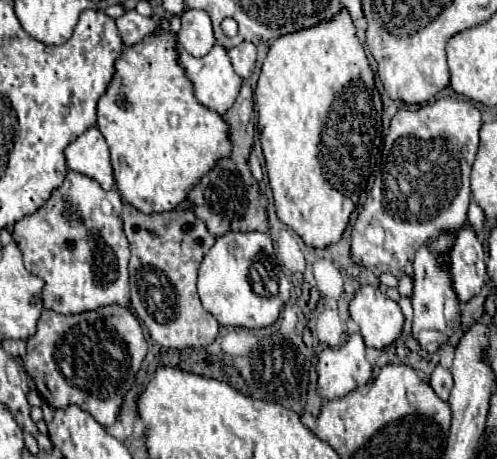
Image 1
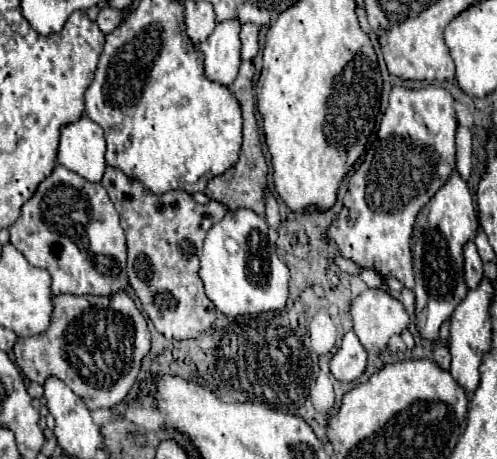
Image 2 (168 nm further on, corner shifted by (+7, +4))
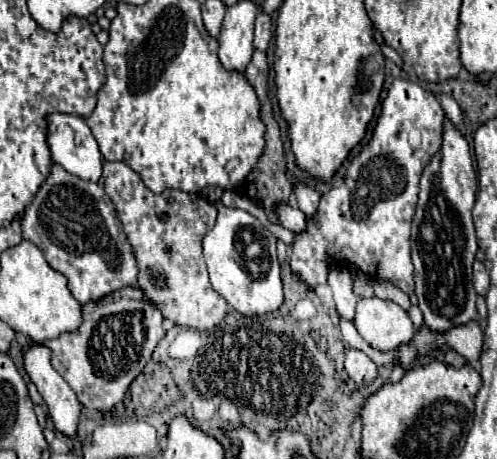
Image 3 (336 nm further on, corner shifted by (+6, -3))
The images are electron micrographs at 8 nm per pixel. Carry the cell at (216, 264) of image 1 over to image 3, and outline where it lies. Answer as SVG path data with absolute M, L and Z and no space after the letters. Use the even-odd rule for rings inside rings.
M217 205L217 209L217 223L203 239L203 255L213 289L241 315L267 315L271 311L277 311L285 303L275 249L277 237L247 211L227 209L223 205ZM245 233L253 237L253 245L247 245L247 241L243 239ZM255 241L259 241L259 249L255 247Z

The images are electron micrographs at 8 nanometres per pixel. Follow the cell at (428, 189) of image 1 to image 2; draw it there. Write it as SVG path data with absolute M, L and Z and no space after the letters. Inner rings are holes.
M394 86L376 140L366 150L364 162L350 172L352 206L342 206L338 218L330 224L330 236L344 258L374 268L380 276L396 278L406 288L414 288L408 246L416 214L456 166L454 134L458 122L452 102L450 92L438 86L418 90Z

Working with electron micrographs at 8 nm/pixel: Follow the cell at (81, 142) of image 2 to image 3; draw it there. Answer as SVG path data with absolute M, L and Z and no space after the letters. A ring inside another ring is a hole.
M55 113L49 117L49 129L47 129L47 143L51 149L51 157L57 165L61 165L67 173L85 179L85 181L99 181L101 177L101 167L103 167L103 157L97 147L97 141L87 127L87 123L81 117L75 115L65 115L65 113Z

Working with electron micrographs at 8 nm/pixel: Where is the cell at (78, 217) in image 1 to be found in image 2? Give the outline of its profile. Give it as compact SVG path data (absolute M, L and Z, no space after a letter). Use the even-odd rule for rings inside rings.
M60 164L22 206L20 218L10 226L10 242L30 264L48 266L54 296L110 296L128 284L126 238L118 210L102 184L88 182Z

